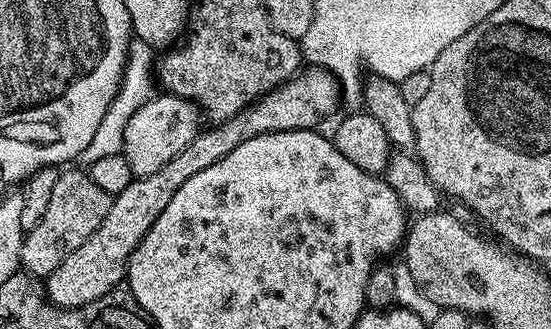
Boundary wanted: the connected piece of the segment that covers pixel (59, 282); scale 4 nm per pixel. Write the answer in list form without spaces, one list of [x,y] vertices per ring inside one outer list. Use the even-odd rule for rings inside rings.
[[[309,65],[286,83],[280,83],[275,90],[268,91],[262,99],[235,113],[235,117],[226,123],[210,126],[210,131],[198,131],[191,145],[187,145],[183,153],[175,153],[175,157],[163,165],[163,169],[134,177],[123,193],[113,196],[111,209],[107,209],[107,217],[103,217],[99,229],[95,229],[95,233],[91,233],[91,237],[87,237],[87,241],[75,249],[75,253],[67,253],[67,257],[63,257],[63,265],[59,265],[59,269],[52,271],[44,280],[43,290],[49,302],[56,307],[82,307],[118,290],[129,270],[131,253],[135,253],[143,237],[147,237],[151,225],[159,221],[159,213],[167,209],[171,197],[175,197],[175,193],[179,193],[180,187],[186,181],[191,181],[195,173],[203,173],[203,169],[227,157],[231,149],[239,149],[243,141],[251,141],[251,137],[276,131],[316,128],[321,125],[317,123],[335,114],[337,106],[342,106],[342,103],[343,92],[337,78],[321,67]]]

